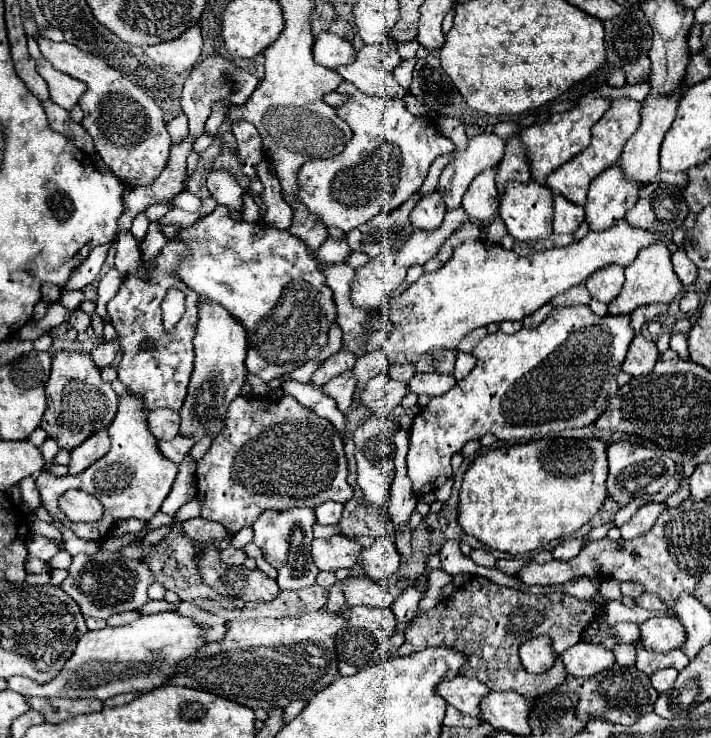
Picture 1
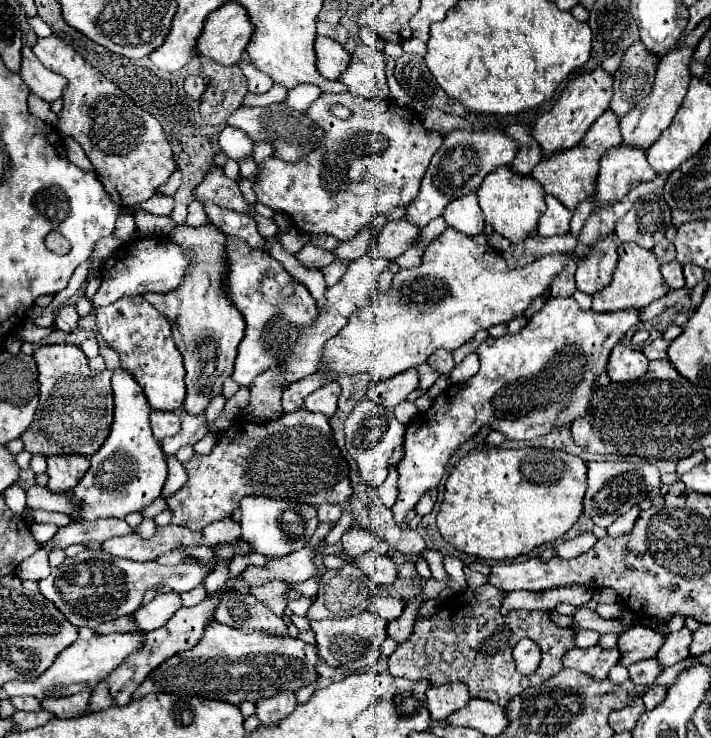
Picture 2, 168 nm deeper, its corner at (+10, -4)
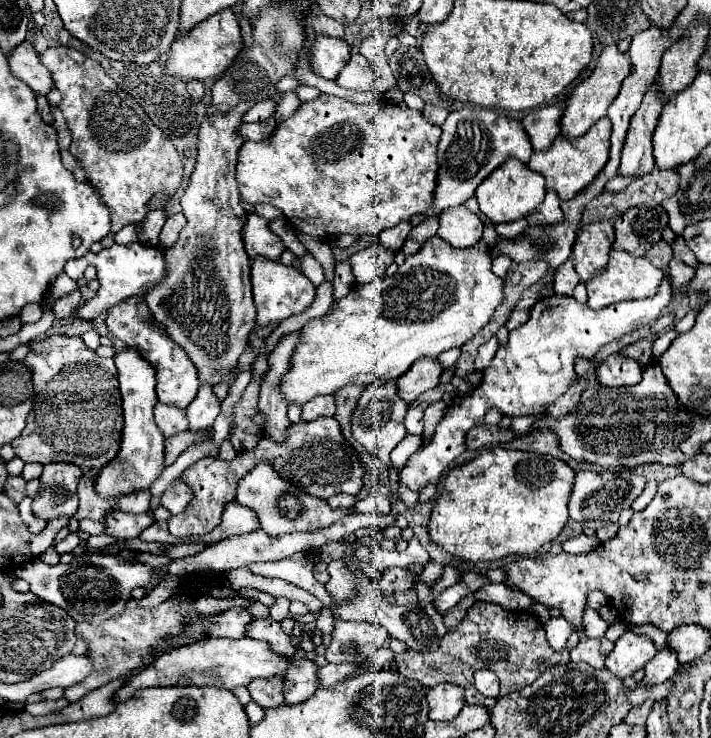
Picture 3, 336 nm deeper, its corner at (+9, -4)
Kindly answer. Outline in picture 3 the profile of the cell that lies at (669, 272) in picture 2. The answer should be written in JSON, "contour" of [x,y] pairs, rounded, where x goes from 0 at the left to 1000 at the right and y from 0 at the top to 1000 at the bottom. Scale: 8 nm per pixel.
{"contour":[[[947,350],[947,352],[941,355],[938,371],[941,371],[941,379],[944,379],[944,385],[952,390],[952,388],[961,388],[961,385],[966,385],[966,382],[969,382],[969,379],[977,374],[977,363],[972,363],[972,360],[961,358],[958,352]]]}

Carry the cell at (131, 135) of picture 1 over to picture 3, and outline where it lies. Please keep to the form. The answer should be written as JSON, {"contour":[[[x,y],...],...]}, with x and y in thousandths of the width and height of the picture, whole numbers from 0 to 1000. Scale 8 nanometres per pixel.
{"contour":[[[83,62],[55,79],[89,130],[83,149],[103,187],[97,206],[114,220],[122,247],[136,255],[145,276],[156,285],[156,312],[167,314],[179,304],[198,301],[212,285],[207,274],[215,266],[243,266],[255,252],[257,225],[243,192],[212,165],[198,141],[120,73]]]}

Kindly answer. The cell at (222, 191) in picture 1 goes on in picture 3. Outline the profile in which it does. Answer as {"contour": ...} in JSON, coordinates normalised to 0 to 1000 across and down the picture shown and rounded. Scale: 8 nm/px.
{"contour":[[[361,290],[347,293],[345,309],[342,309],[342,328],[345,328],[345,339],[353,352],[359,347],[392,352],[392,347],[401,341],[401,331],[387,314],[381,314],[378,298]]]}

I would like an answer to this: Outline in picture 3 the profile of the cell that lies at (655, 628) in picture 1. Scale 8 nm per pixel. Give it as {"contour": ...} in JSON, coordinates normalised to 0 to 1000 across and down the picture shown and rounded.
{"contour":[[[882,854],[868,870],[862,883],[851,894],[851,905],[862,911],[868,919],[887,916],[890,911],[902,908],[918,889],[924,886],[918,870],[910,862],[890,859]]]}

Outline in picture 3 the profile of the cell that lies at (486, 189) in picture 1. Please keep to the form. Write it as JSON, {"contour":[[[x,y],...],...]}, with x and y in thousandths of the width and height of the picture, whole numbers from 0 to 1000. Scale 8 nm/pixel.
{"contour":[[[651,279],[632,282],[617,293],[615,320],[632,328],[637,336],[660,336],[677,325],[679,301],[671,290],[660,287]]]}

